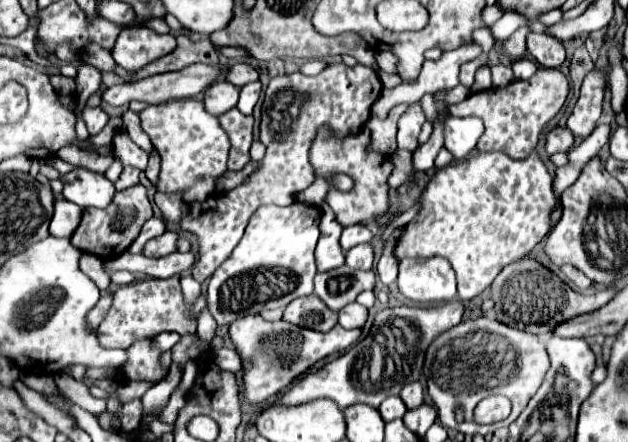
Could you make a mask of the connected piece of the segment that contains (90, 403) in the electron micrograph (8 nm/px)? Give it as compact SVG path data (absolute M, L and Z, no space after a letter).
M59 372L53 376L55 378L55 384L59 388L59 392L69 398L71 402L75 402L77 406L81 406L83 410L87 412L93 412L93 414L99 414L105 410L105 400L99 400L99 398L93 398L89 394L89 388L77 380L73 380L69 374L65 372Z

